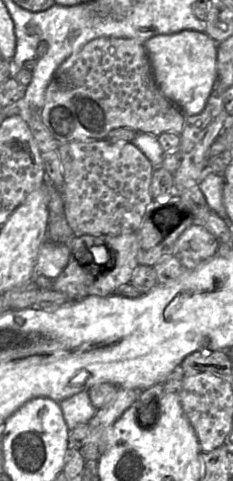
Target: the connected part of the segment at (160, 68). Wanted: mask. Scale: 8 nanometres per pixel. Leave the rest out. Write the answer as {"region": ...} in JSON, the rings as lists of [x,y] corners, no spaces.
{"region":[[[184,30],[157,35],[144,43],[154,80],[161,93],[185,116],[199,114],[215,88],[217,79],[217,43],[205,32]]]}

